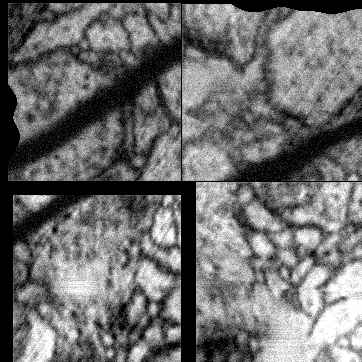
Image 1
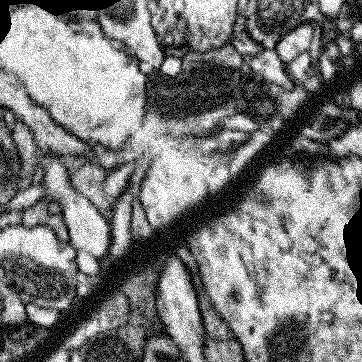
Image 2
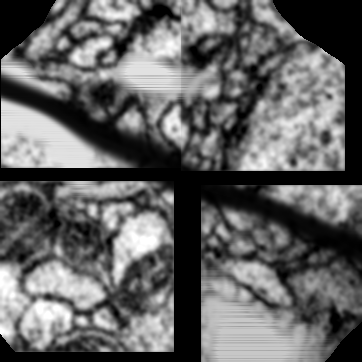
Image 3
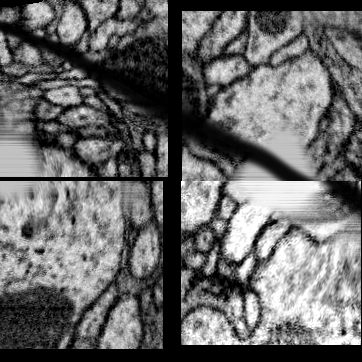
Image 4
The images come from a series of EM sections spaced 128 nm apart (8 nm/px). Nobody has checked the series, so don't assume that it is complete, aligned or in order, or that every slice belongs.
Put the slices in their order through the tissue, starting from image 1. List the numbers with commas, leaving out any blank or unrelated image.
1, 2, 4, 3

